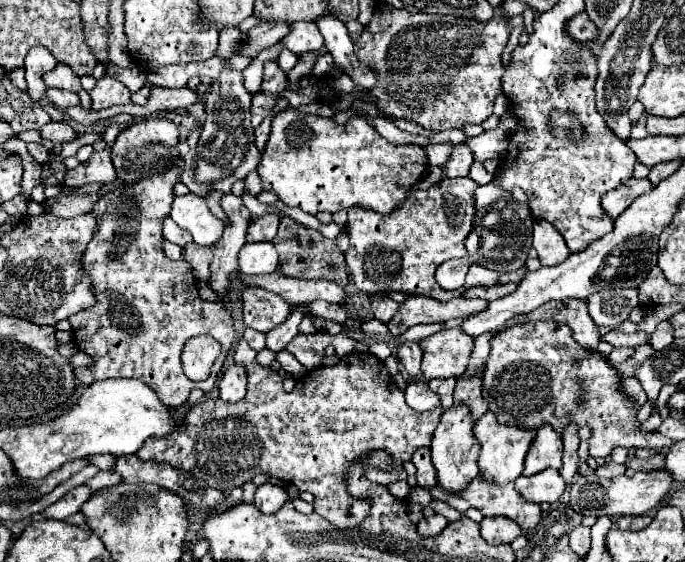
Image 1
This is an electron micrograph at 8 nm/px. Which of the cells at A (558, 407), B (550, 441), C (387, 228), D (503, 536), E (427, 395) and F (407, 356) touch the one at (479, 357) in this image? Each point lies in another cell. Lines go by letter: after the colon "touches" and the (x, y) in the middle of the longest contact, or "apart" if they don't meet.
A: touches (488, 353)
B: apart
C: apart
D: apart
E: apart
F: apart

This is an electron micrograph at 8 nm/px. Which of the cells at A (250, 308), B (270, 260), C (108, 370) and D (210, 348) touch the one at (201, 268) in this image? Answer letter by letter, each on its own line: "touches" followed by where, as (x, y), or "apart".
A: apart
B: apart
C: touches (192, 270)
D: apart

